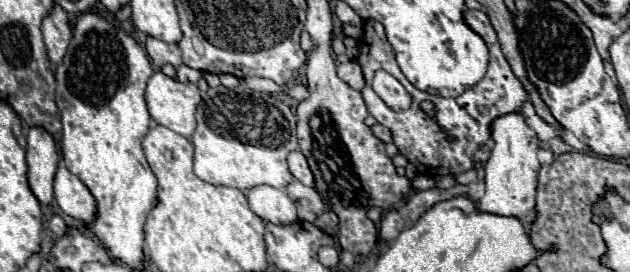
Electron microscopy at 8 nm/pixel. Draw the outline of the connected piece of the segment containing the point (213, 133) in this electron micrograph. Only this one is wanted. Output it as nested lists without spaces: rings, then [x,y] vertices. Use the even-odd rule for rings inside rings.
[[[224,86],[208,88],[202,102],[196,108],[196,132],[192,136],[194,146],[194,174],[214,186],[230,186],[238,190],[250,190],[258,184],[268,184],[274,188],[286,188],[294,180],[288,170],[286,158],[290,152],[298,150],[296,142],[296,116],[292,110],[274,94],[260,94],[246,88],[230,90]]]

